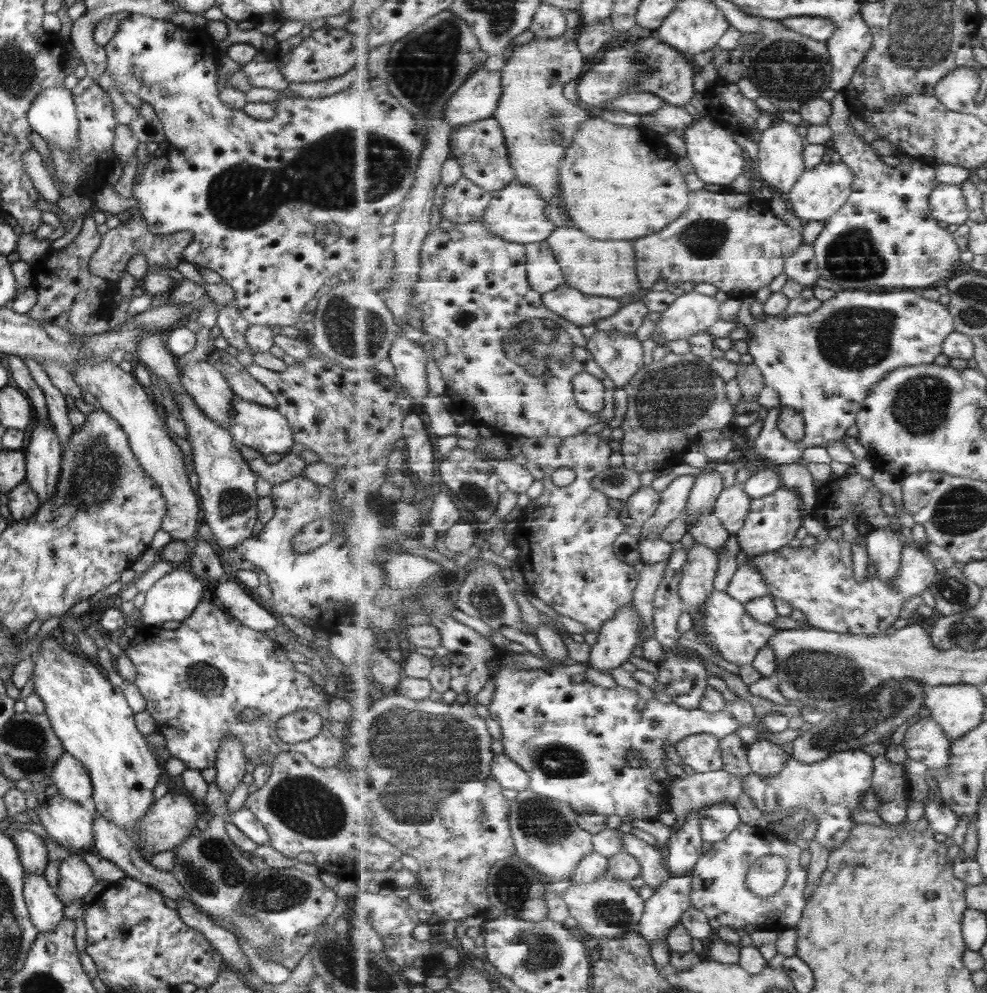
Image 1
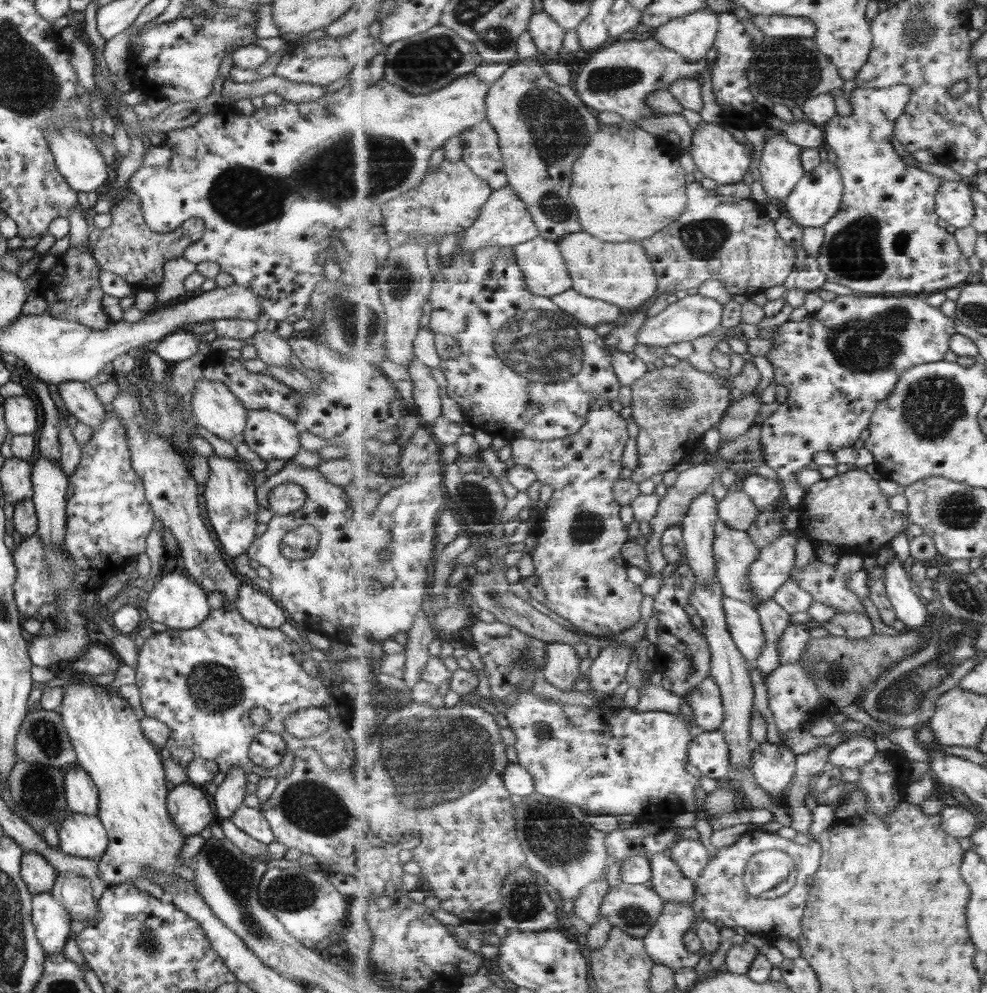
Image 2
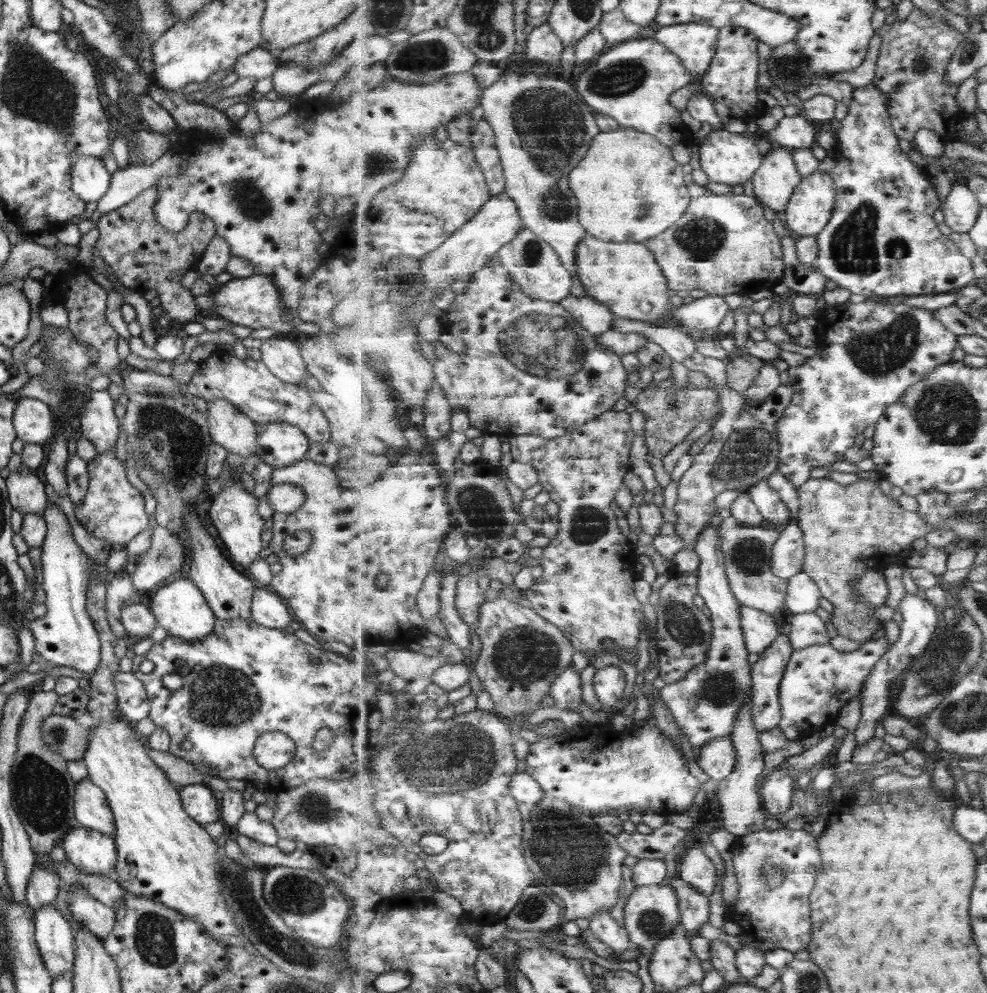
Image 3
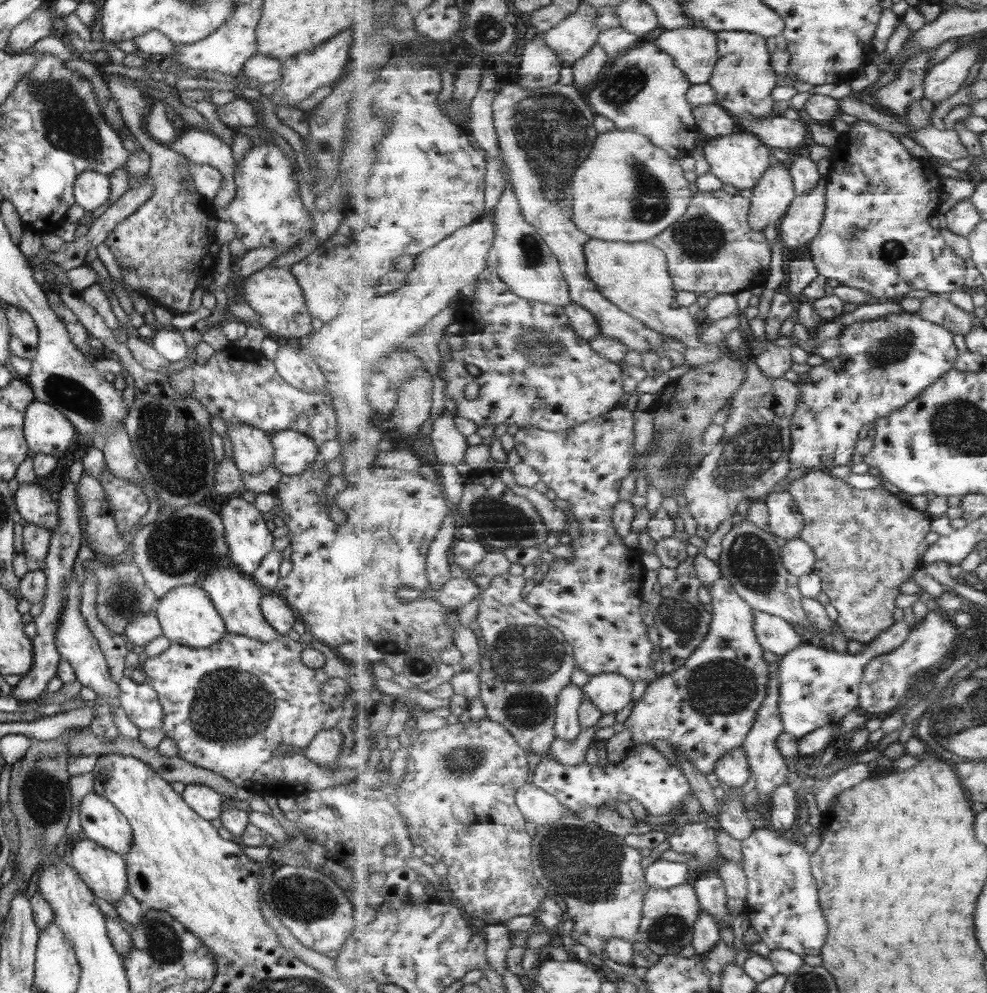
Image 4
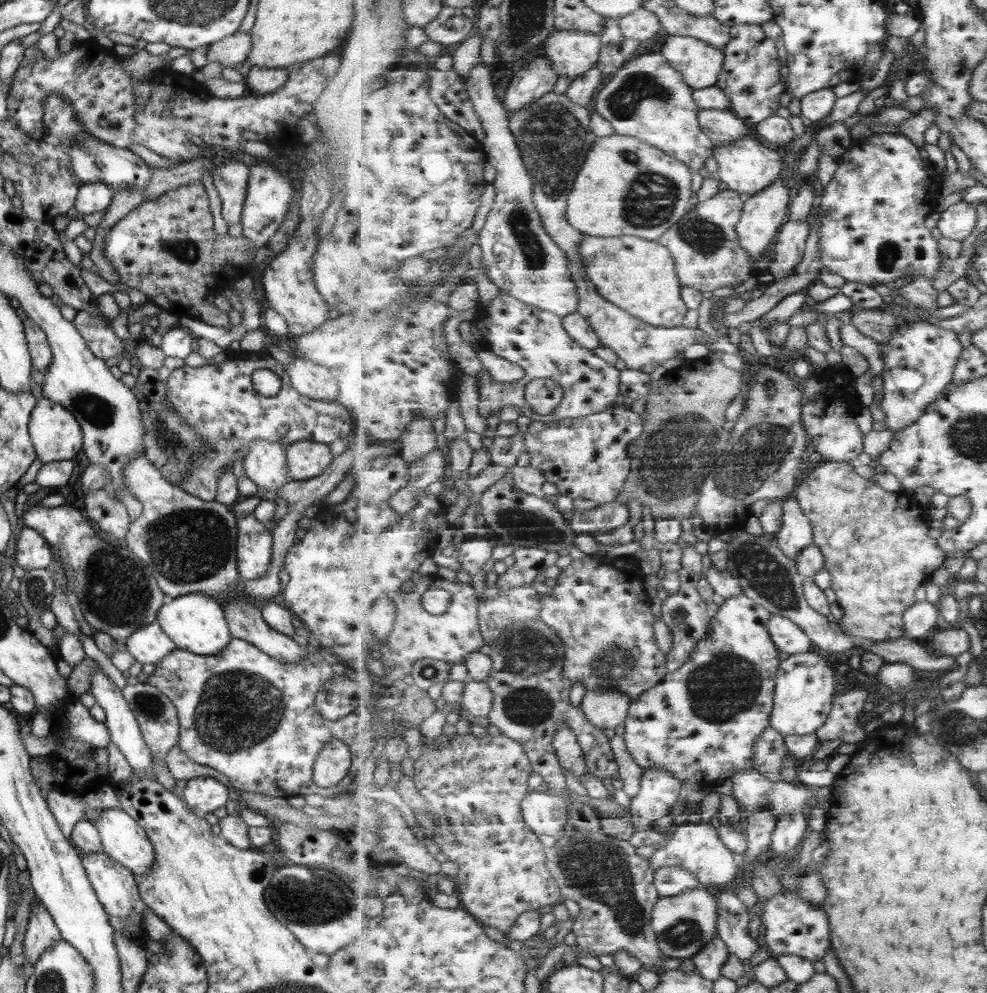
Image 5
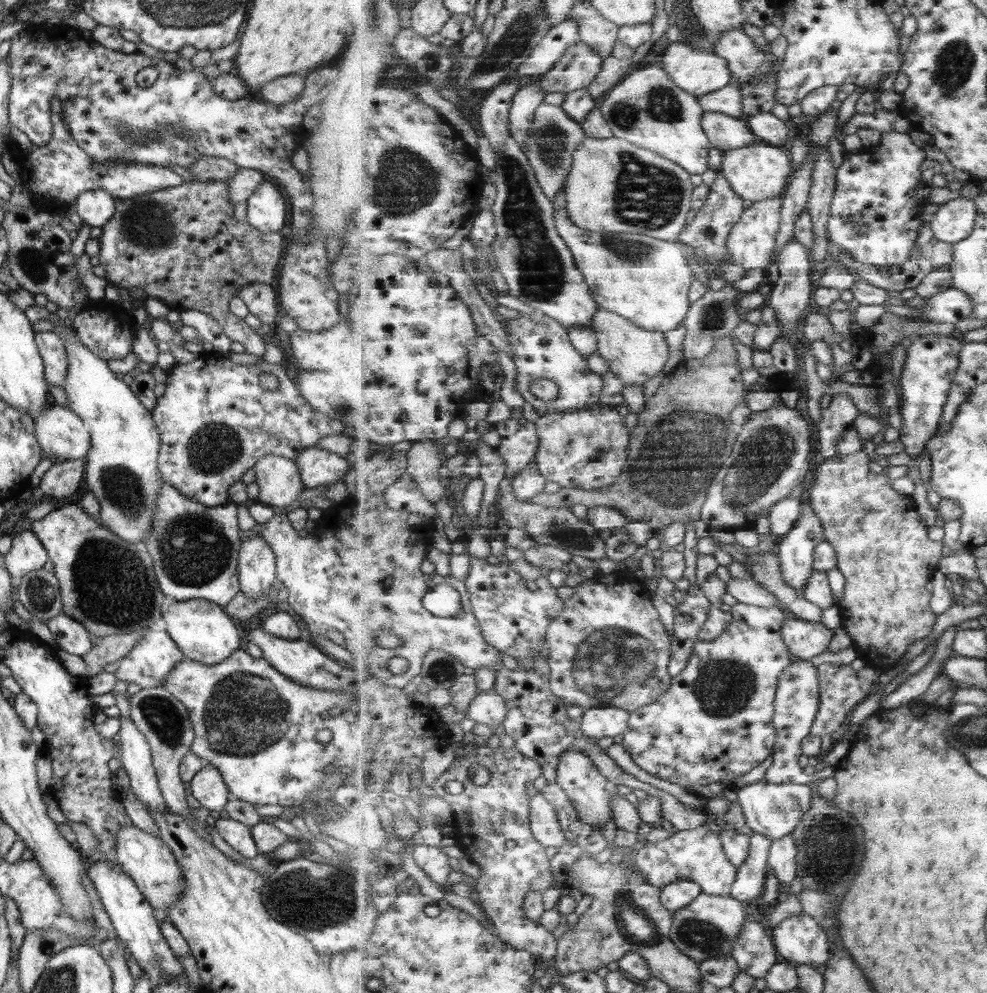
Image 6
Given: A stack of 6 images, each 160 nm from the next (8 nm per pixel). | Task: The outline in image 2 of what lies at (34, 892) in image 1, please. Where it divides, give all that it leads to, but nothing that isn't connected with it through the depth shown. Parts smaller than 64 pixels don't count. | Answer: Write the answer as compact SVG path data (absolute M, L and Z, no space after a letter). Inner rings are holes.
M49 892L30 895L30 919L43 952L61 951L70 933L70 916Z

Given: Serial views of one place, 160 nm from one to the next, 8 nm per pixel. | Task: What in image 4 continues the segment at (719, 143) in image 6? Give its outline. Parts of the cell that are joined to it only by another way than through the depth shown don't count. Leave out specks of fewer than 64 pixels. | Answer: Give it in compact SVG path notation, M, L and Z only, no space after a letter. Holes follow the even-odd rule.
M716 103L695 107L693 115L698 121L700 131L708 138L727 136L740 131L736 118Z

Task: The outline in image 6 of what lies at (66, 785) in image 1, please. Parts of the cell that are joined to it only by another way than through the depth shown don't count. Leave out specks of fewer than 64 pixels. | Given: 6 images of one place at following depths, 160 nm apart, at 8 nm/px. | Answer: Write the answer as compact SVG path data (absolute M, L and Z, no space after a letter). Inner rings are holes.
M121 826L114 834L115 863L135 883L143 898L155 913L160 914L160 922L169 920L166 908L182 891L182 876L175 857L159 837L149 834L135 826Z

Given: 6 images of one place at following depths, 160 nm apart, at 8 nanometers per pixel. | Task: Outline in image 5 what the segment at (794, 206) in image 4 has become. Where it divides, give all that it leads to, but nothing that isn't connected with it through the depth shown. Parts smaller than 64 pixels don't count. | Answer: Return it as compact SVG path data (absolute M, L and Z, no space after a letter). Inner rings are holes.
M787 220L782 224L780 231L777 235L777 241L775 245L775 260L769 263L766 271L770 272L775 280L784 280L796 273L796 267L802 262L806 244L810 238L810 221L791 221Z

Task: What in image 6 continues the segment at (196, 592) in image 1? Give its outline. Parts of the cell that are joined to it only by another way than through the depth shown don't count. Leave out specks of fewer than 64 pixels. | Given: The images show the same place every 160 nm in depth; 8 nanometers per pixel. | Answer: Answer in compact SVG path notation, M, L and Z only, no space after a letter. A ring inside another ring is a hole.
M193 599L175 601L163 612L164 630L182 652L183 657L200 662L203 666L213 666L231 654L236 648L243 647L240 627L223 612L223 607Z

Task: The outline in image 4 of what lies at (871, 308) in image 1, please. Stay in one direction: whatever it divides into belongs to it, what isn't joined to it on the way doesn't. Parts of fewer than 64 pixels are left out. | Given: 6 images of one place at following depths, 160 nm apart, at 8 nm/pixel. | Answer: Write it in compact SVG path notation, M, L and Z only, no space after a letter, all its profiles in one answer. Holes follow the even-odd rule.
M907 311L889 313L876 320L859 320L847 326L841 335L840 354L799 374L797 383L800 397L791 423L790 481L832 466L851 465L855 446L864 435L869 422L882 419L904 407L951 369L955 369L961 352L953 342L953 335L955 334L942 324L935 324L918 312Z

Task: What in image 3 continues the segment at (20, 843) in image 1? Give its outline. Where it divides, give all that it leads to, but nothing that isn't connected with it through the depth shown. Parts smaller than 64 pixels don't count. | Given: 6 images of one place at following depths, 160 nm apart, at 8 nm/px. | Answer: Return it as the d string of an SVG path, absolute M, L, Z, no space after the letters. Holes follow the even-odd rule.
M36 864L31 869L27 880L24 902L33 910L45 905L51 905L61 885L60 878L55 873L51 873Z

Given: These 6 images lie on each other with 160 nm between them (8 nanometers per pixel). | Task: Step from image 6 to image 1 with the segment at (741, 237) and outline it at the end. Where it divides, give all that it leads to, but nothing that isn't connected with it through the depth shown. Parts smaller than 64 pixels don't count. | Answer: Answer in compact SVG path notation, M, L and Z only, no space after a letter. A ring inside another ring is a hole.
M776 118L771 126L763 131L763 138L758 142L758 172L761 181L767 186L772 186L783 197L791 193L791 190L802 178L806 171L804 160L804 148L806 142L797 134L797 125L789 124L785 120Z

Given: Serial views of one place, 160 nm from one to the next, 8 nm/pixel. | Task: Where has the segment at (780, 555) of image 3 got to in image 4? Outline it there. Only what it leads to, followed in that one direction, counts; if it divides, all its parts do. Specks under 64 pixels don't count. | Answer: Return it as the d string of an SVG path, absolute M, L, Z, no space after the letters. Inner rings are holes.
M801 538L789 540L782 543L783 564L789 573L797 577L812 574L817 562L817 556L813 548L806 544Z

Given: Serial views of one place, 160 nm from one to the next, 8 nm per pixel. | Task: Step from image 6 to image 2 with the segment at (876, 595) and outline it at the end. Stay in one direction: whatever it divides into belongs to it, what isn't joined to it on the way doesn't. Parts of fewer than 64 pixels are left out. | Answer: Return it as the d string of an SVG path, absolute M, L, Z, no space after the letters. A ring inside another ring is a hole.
M851 467L833 478L820 480L806 491L806 498L799 510L798 529L802 536L811 540L815 549L826 543L835 546L839 555L858 554L866 562L872 563L890 546L893 538L901 533L908 535L907 527L913 524L910 517L904 516L903 512L891 510L887 498L880 487L879 476L871 476L863 469Z

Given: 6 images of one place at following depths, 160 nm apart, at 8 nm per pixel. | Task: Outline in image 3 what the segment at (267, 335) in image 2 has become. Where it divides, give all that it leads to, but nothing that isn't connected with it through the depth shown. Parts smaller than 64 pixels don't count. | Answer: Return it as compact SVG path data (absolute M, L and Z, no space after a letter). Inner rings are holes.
M276 336L261 341L259 354L259 361L280 381L294 385L303 382L307 372L298 345L292 337Z

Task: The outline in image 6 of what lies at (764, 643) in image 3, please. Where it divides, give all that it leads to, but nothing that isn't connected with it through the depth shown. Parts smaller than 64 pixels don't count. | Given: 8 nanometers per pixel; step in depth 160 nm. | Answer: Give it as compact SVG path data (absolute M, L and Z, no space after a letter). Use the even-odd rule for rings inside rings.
M788 618L782 626L782 635L792 654L809 661L827 651L834 629L821 622Z

